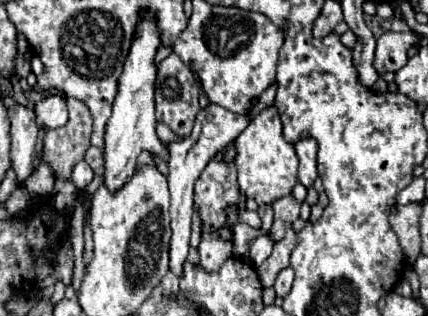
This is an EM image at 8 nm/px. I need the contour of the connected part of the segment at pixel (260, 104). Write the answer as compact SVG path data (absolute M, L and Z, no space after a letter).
M276 81L269 86L260 96L260 99L256 103L256 105L252 108L252 111L249 115L250 121L255 118L258 113L260 113L264 108L268 106L272 106L274 99L275 99L275 94L277 91L277 83Z

